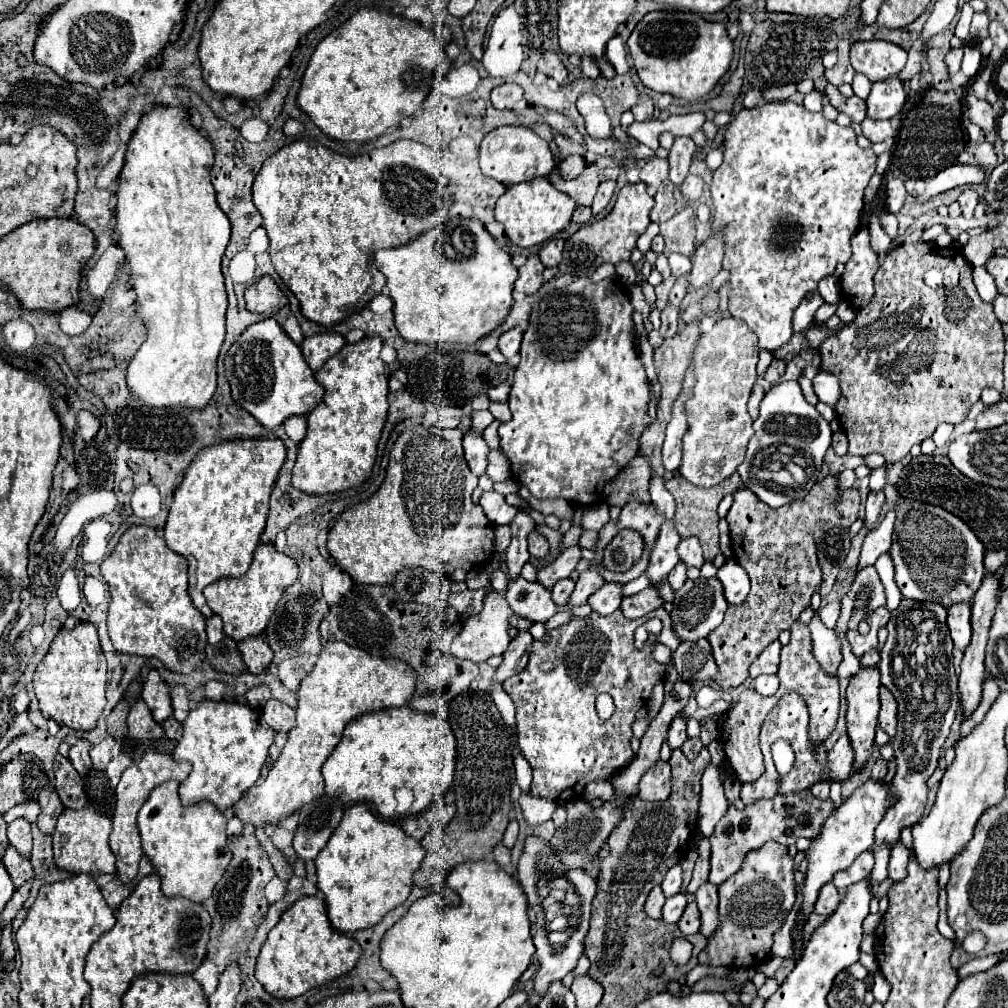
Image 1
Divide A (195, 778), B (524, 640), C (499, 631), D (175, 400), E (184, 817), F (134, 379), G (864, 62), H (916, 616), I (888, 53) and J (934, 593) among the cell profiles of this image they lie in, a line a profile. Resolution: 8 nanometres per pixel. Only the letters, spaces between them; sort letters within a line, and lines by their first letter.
A
B
C
D F
E
G I
H
J

